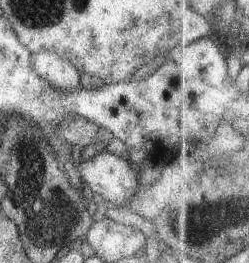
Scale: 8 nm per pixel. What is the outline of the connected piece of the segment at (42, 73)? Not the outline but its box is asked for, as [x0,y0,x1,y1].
[33,51,81,91]

